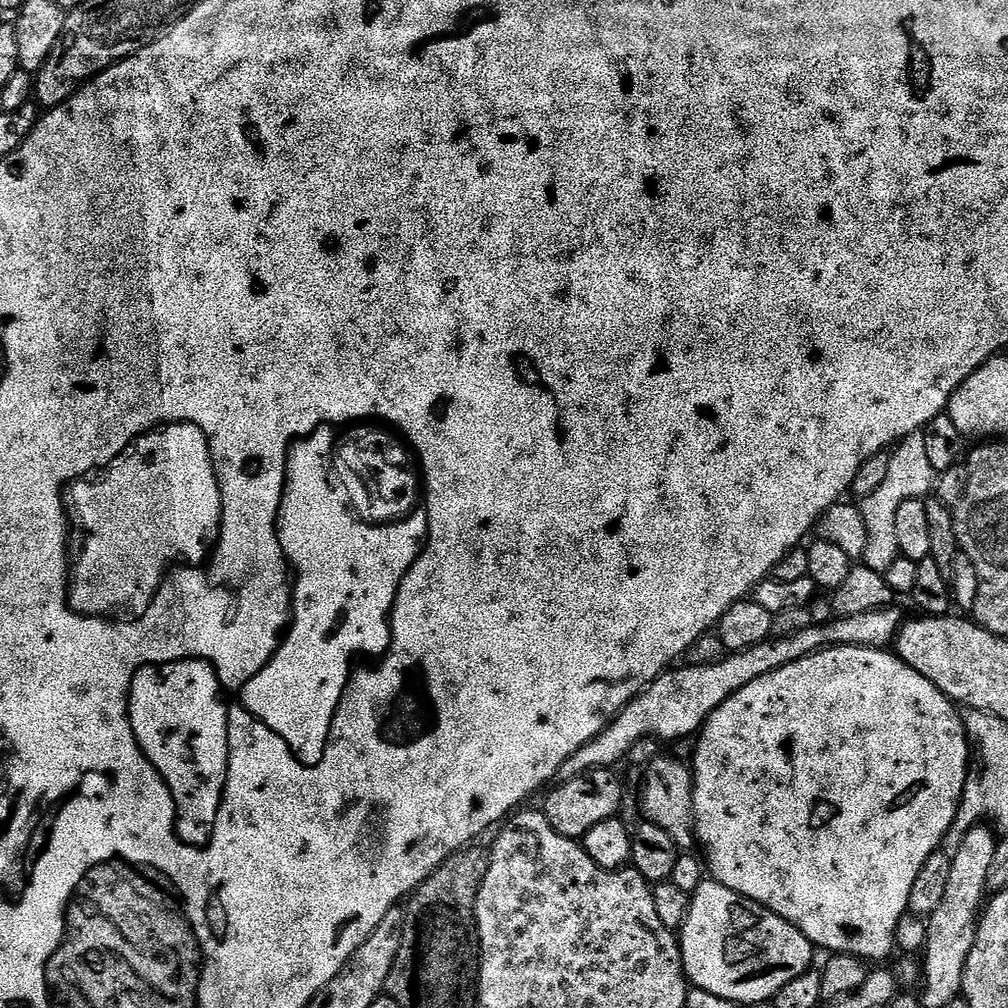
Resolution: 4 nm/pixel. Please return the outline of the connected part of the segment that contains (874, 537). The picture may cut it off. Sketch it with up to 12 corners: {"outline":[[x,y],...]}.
{"outline":[[923,431],[895,445],[882,486],[859,501],[868,545],[862,563],[891,573],[898,506],[938,479]]}

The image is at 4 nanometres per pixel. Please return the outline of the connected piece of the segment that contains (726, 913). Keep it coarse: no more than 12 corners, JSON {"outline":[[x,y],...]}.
{"outline":[[705,878],[678,932],[692,988],[771,1001],[813,967],[793,924]]}

